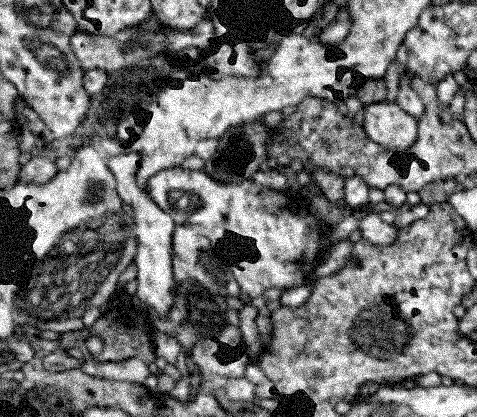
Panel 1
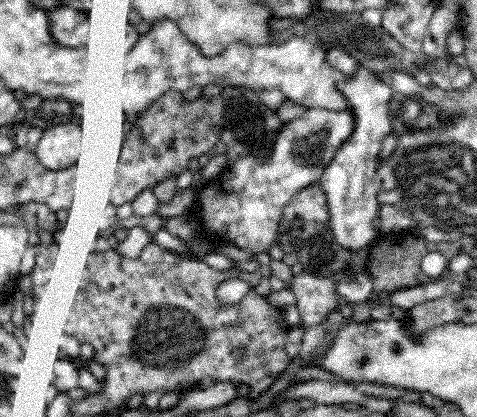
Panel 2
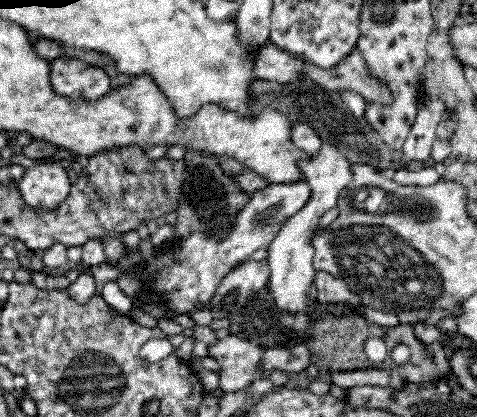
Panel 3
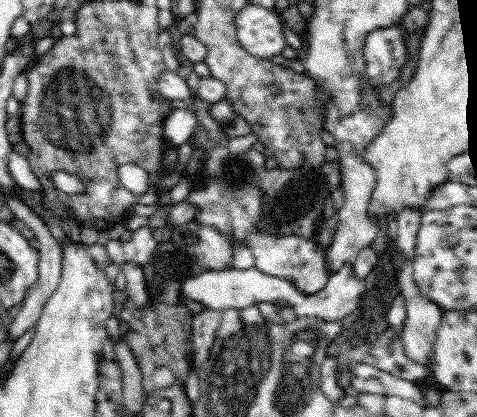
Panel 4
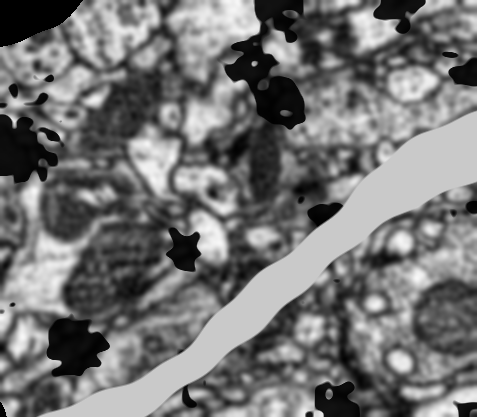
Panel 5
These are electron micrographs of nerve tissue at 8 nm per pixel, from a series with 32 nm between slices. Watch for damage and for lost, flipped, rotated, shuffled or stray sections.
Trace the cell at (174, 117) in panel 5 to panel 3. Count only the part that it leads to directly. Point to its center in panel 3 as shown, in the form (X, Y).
(304, 136)

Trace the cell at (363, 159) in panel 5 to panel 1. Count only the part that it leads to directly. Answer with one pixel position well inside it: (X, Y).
(331, 189)

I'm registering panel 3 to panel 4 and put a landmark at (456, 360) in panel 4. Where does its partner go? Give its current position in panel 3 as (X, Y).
(395, 55)

